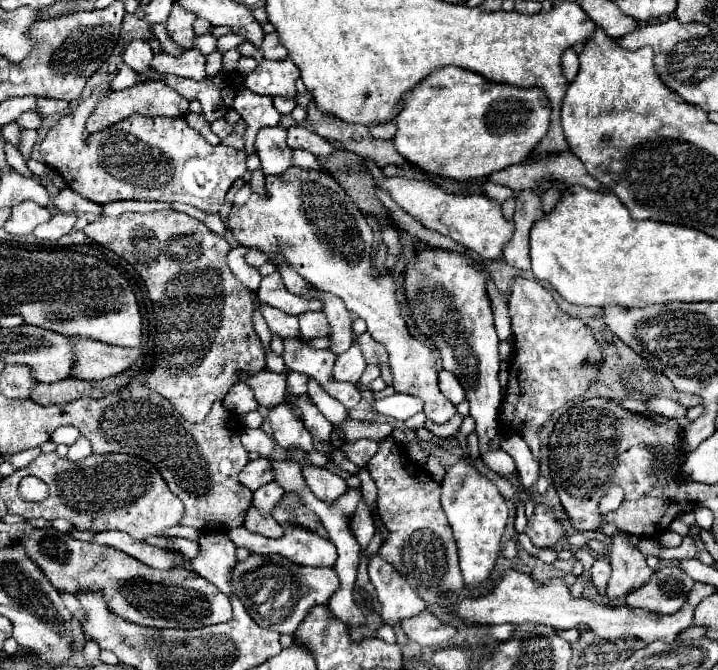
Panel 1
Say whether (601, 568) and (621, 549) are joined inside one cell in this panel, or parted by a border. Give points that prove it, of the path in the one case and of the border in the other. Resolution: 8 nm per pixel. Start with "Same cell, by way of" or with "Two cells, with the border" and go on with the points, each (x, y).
Two cells, with the border (607, 557), (611, 565), (611, 577), (607, 586), (607, 595)

